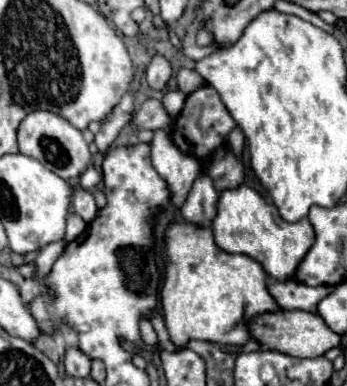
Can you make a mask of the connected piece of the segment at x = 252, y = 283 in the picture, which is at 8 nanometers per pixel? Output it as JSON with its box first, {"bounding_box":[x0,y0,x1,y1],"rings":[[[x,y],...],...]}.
{"bounding_box":[160,223,282,347],"rings":[[[174,223],[166,231],[166,281],[160,293],[160,301],[166,329],[176,345],[184,345],[190,339],[200,339],[228,347],[242,347],[250,341],[248,323],[256,315],[282,311],[268,291],[268,273],[258,261],[246,255],[232,255],[222,251],[214,243],[210,227],[196,227],[190,223]]]}

